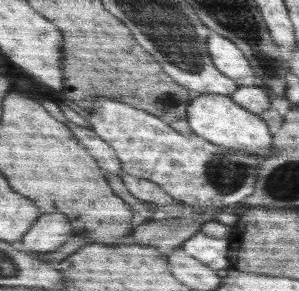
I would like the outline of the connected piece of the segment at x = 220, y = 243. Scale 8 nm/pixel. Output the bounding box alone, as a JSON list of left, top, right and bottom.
[180,232,231,272]

